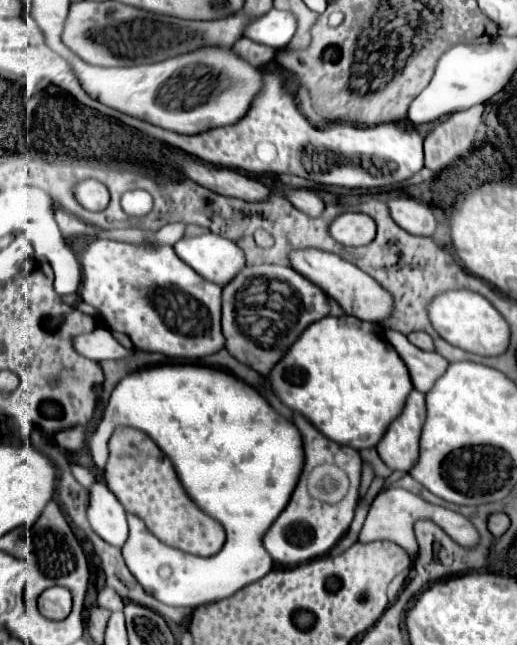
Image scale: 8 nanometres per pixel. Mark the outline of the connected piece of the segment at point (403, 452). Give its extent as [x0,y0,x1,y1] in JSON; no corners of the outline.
[376,389,426,471]

